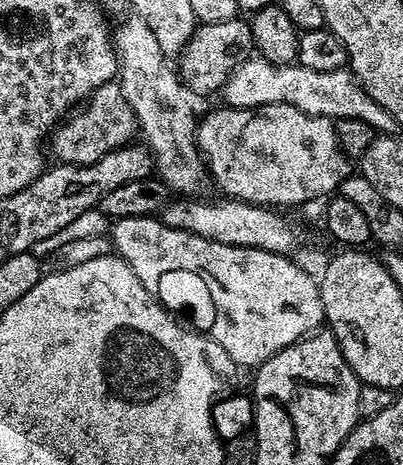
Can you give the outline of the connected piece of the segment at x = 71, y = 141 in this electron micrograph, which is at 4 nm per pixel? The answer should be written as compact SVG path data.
M111 82L100 86L81 107L69 113L53 129L48 148L52 156L54 151L55 161L64 164L91 164L104 158L104 154L129 145L133 141L130 139L136 136L137 126L138 120L134 117L132 106L128 104L128 98L124 98L122 85Z

